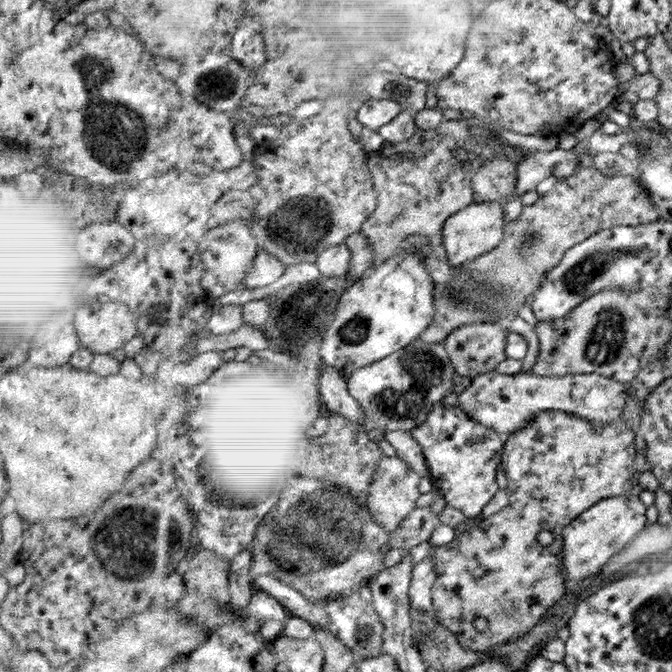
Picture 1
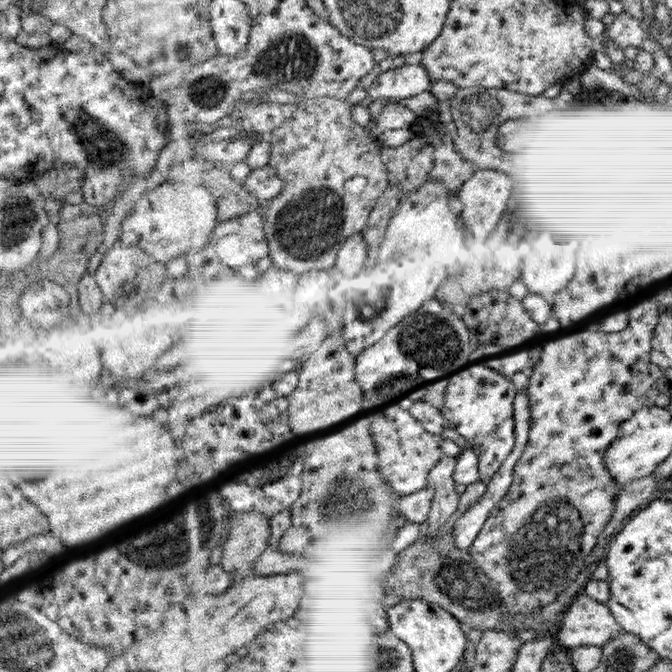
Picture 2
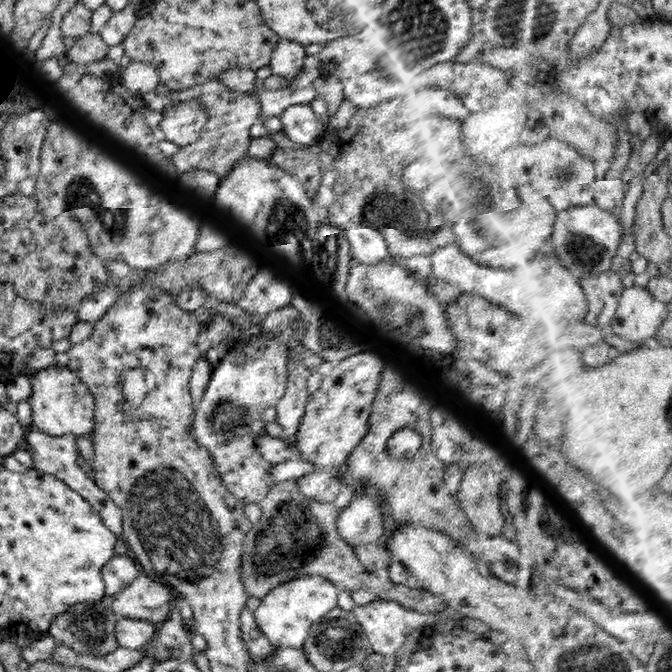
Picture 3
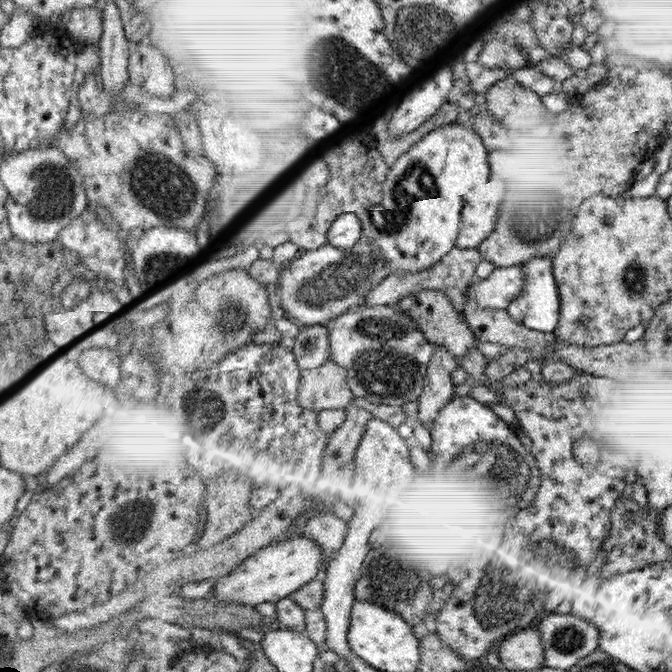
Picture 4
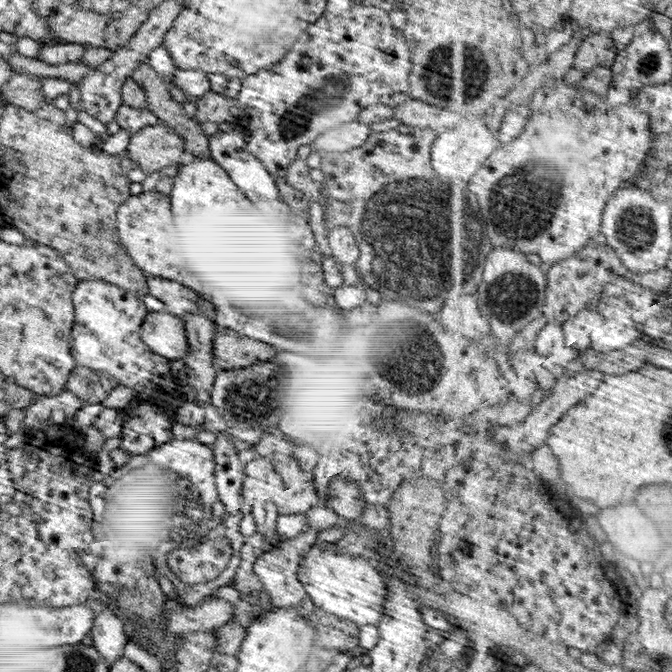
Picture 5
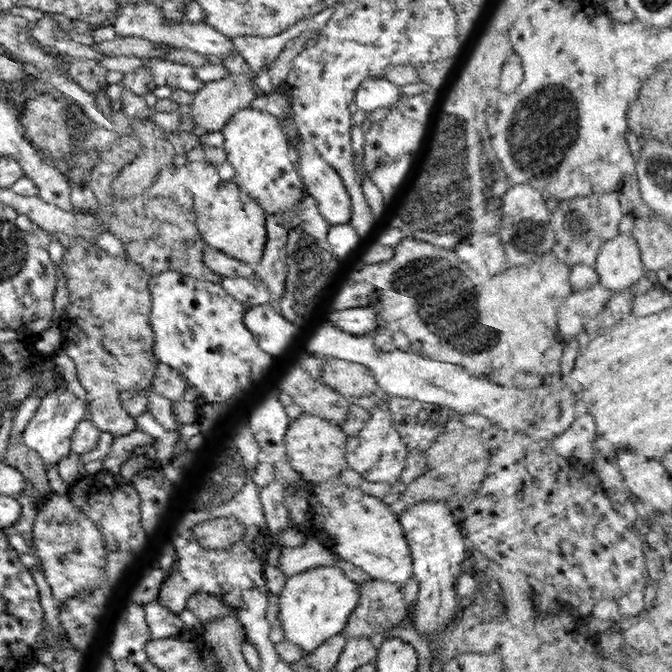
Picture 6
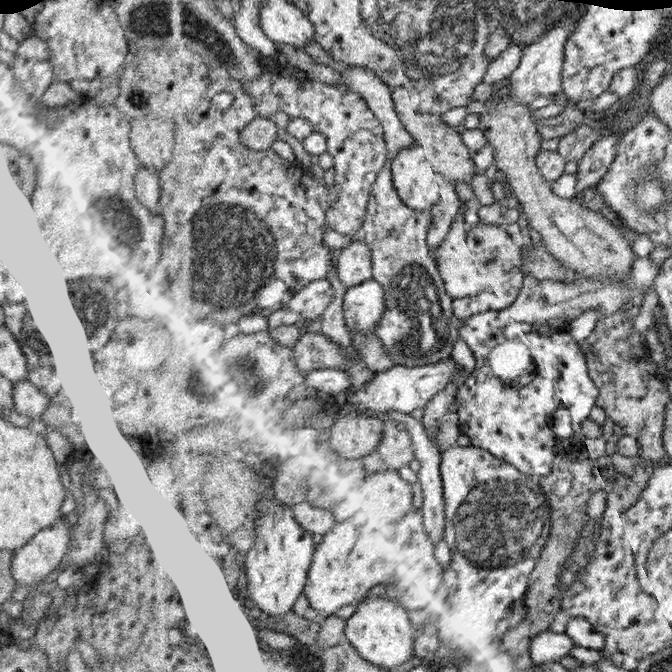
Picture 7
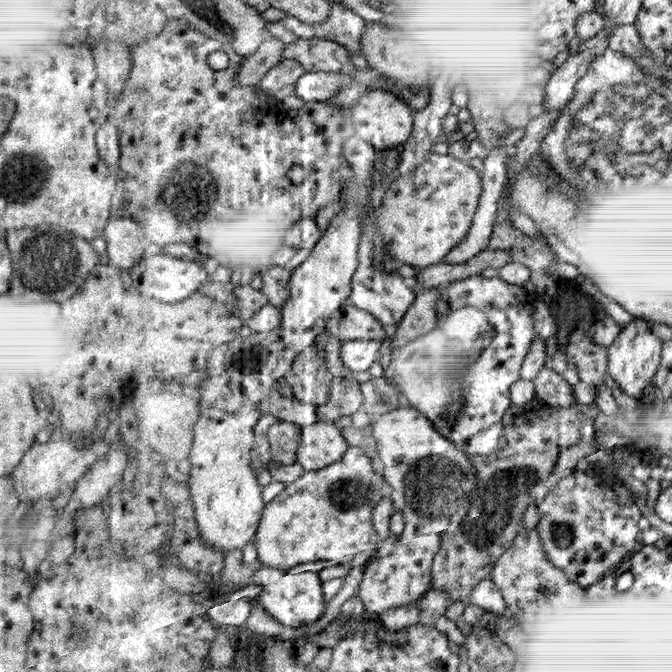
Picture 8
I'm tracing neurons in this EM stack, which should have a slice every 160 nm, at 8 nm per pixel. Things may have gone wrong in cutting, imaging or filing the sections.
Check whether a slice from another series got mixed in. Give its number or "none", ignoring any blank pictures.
none

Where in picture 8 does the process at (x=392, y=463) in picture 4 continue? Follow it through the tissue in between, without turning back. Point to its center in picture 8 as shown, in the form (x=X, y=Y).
(x=321, y=445)

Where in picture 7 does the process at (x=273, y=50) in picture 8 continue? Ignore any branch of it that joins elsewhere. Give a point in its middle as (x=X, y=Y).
(x=262, y=133)

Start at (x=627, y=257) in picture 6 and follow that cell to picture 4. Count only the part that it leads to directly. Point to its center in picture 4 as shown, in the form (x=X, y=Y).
(x=67, y=325)

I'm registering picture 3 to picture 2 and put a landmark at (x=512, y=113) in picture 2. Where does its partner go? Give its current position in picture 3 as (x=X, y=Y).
(x=184, y=110)

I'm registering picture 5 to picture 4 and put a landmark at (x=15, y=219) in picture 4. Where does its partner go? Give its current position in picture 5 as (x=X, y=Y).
(x=660, y=246)

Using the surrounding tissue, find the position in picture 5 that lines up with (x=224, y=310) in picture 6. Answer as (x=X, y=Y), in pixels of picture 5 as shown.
(x=138, y=321)

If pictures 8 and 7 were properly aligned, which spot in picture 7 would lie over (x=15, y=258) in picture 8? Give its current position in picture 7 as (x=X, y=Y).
(x=13, y=332)

